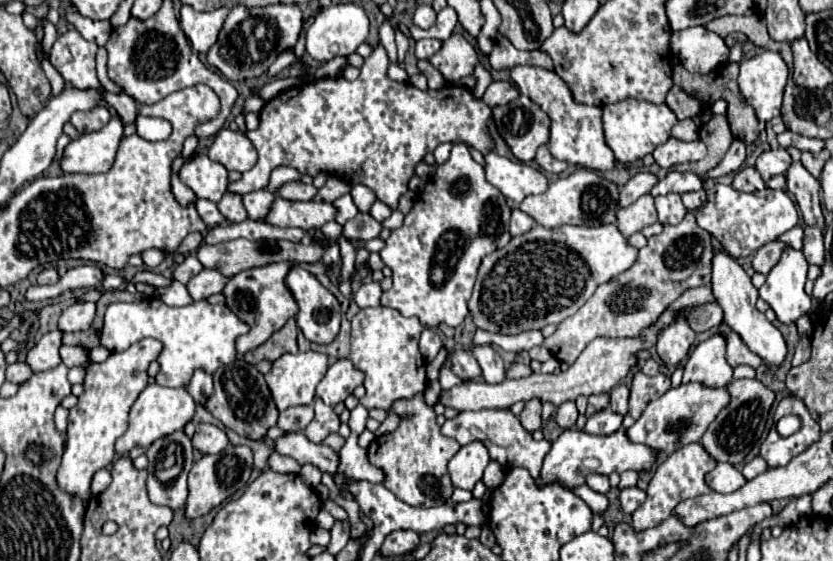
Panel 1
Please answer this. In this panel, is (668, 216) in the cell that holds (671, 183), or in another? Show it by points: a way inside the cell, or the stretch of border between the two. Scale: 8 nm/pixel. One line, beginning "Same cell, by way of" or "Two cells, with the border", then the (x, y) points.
Two cells, with the border (654, 198), (658, 196), (668, 195), (669, 193), (678, 193), (681, 196)

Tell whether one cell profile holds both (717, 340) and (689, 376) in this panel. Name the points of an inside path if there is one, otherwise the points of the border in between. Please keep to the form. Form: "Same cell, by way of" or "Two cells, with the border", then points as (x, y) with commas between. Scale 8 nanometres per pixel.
Same cell, by way of (689, 368)

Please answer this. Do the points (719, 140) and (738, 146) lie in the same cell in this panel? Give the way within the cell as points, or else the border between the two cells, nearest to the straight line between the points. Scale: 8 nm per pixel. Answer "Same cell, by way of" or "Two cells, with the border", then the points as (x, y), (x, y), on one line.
Two cells, with the border (701, 176), (706, 175), (723, 160), (734, 139)

